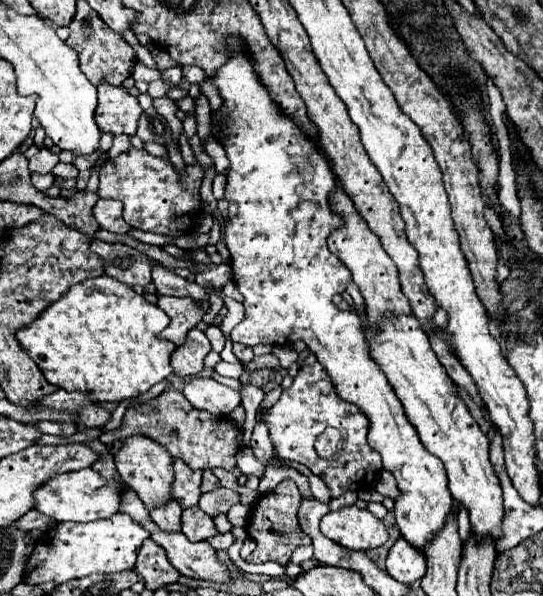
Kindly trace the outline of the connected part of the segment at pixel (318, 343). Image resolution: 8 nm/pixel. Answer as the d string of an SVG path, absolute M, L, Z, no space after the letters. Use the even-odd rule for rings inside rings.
M237 36L229 38L229 48L231 58L225 66L219 68L219 72L211 80L219 88L219 94L223 98L223 106L213 116L227 116L227 122L219 124L221 138L225 142L225 152L231 162L225 200L237 202L239 206L237 216L225 226L225 246L231 254L233 280L239 292L245 296L245 318L231 330L231 340L251 348L257 344L283 346L295 340L307 344L307 348L329 372L331 380L335 382L337 394L343 400L359 406L369 418L369 444L373 450L381 454L383 468L395 476L397 486L401 490L401 496L395 500L393 508L401 536L405 536L405 540L411 546L423 552L425 546L435 538L435 534L445 526L449 514L457 510L457 504L447 488L447 474L443 462L421 446L417 430L405 418L401 402L391 390L381 368L373 362L357 314L341 312L331 302L333 294L343 294L347 284L351 282L349 268L327 248L327 236L337 226L341 226L341 218L337 218L329 208L329 192L335 186L333 172L325 162L323 154L317 150L317 146L305 136L305 132L291 118L281 114L281 110L277 110L277 104L271 100L267 88L259 82L253 70L253 62L249 54L243 50L243 44L237 40Z

